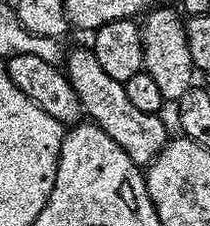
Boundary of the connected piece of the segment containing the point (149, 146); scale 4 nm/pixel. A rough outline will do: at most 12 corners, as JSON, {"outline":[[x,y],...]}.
{"outline":[[92,49],[63,69],[88,121],[139,167],[171,137],[161,114],[131,105]]}

